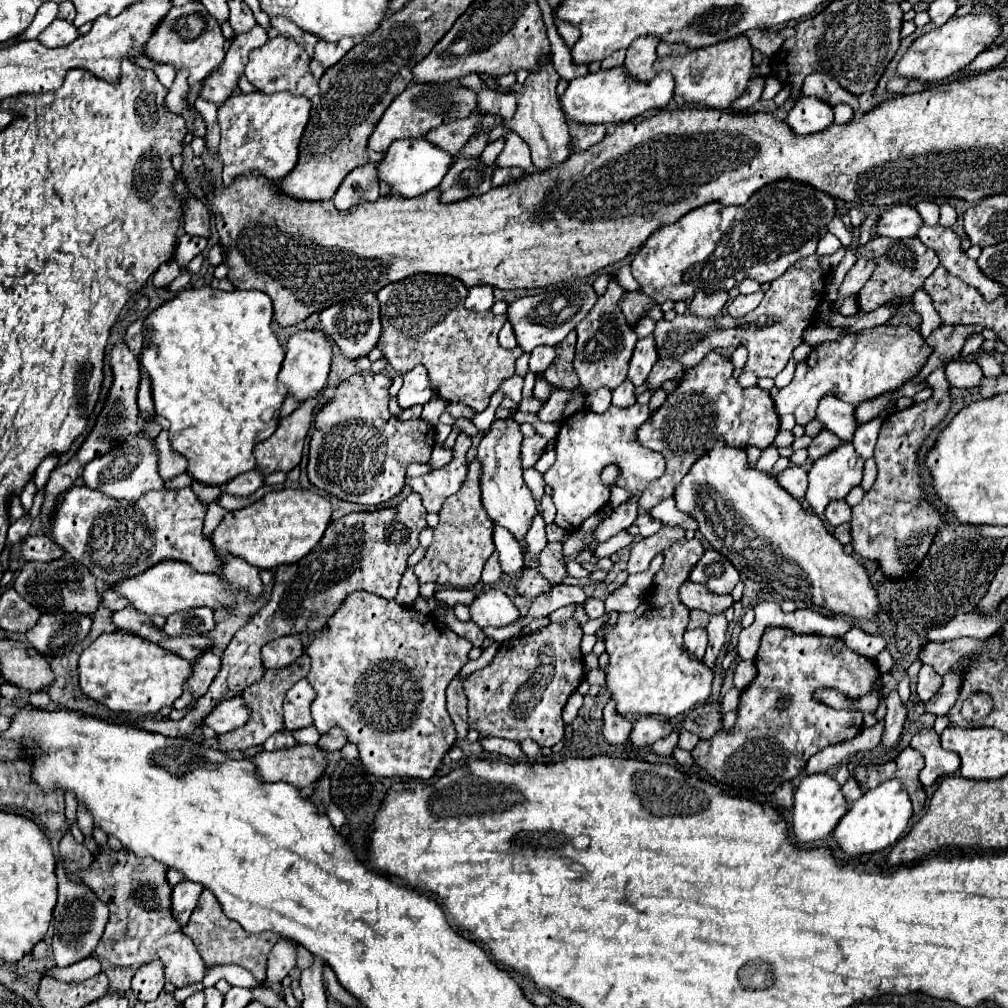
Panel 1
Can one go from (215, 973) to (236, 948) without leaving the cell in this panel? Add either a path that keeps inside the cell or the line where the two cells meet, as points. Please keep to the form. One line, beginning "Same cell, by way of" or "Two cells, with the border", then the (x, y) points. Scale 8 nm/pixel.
Two cells, with the border (207, 967), (217, 967), (218, 965), (234, 964), (243, 967), (244, 969), (247, 969), (249, 973), (252, 973), (254, 979), (257, 982), (264, 983)

